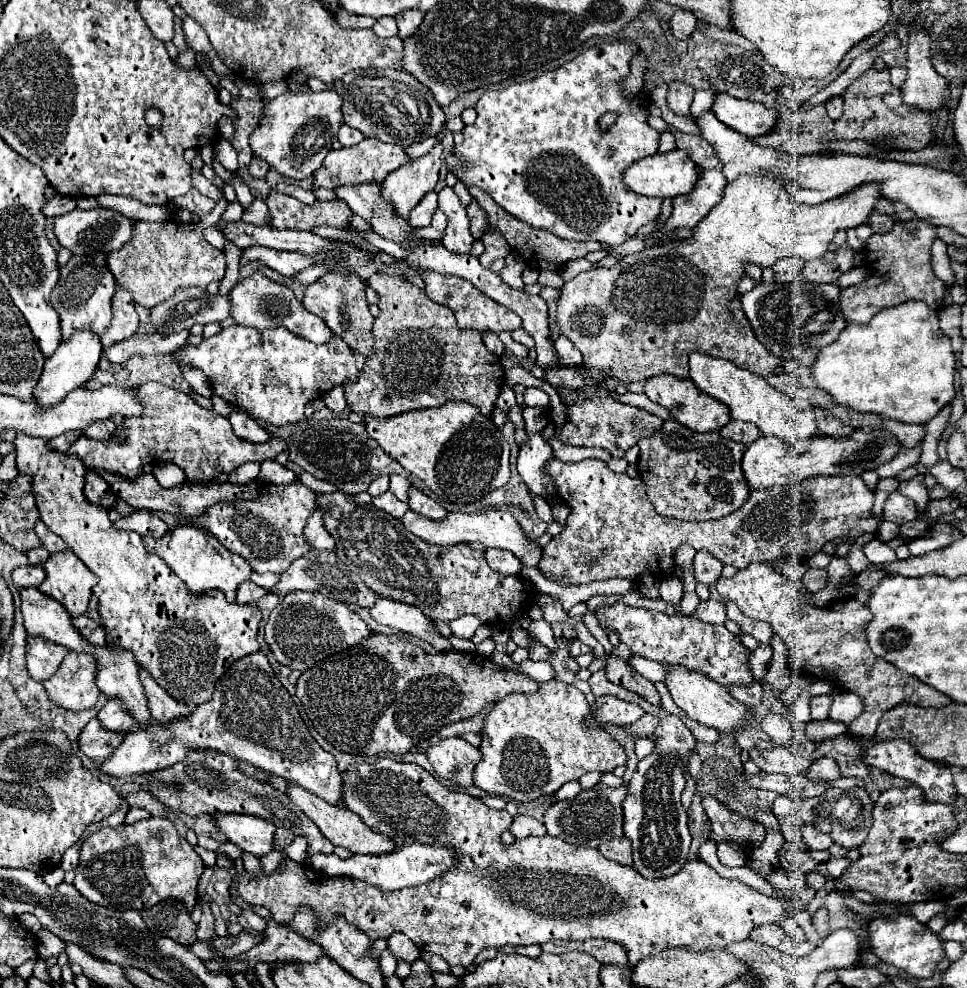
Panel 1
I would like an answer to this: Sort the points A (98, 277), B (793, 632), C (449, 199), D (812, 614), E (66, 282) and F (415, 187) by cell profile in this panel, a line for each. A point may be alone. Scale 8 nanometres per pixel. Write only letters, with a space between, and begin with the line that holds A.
A E
B D
C
F

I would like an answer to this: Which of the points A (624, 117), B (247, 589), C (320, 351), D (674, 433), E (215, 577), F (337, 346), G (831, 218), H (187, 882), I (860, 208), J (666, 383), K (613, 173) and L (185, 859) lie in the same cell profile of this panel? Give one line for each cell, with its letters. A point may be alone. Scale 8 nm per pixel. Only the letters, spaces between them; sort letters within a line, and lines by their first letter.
A K
B
C F
D
E
G I
H L
J

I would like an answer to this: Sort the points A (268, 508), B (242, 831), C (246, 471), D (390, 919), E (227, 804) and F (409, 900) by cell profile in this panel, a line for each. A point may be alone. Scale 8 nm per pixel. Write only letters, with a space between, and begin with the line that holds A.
A
B
C
D F
E

